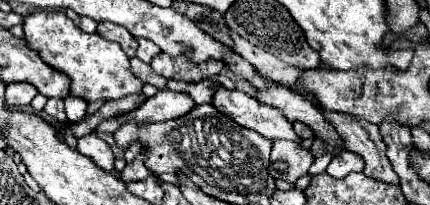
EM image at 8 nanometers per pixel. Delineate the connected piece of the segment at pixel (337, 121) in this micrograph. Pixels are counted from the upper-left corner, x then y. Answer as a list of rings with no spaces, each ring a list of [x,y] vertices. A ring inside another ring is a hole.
[[[322,112],[334,128],[340,132],[346,148],[350,152],[356,152],[364,160],[364,174],[368,178],[386,182],[386,184],[398,184],[398,176],[392,170],[390,160],[386,158],[386,144],[380,136],[380,130],[376,124],[370,124],[360,118],[352,118],[340,112]]]

